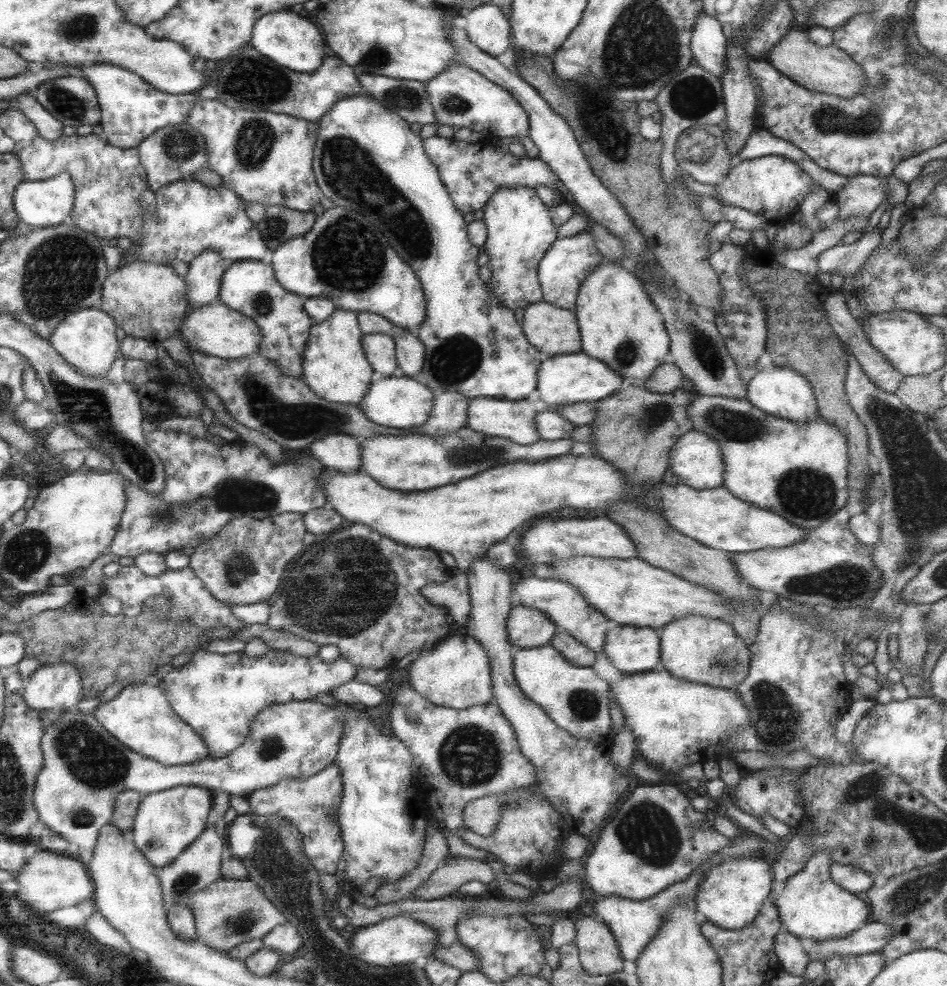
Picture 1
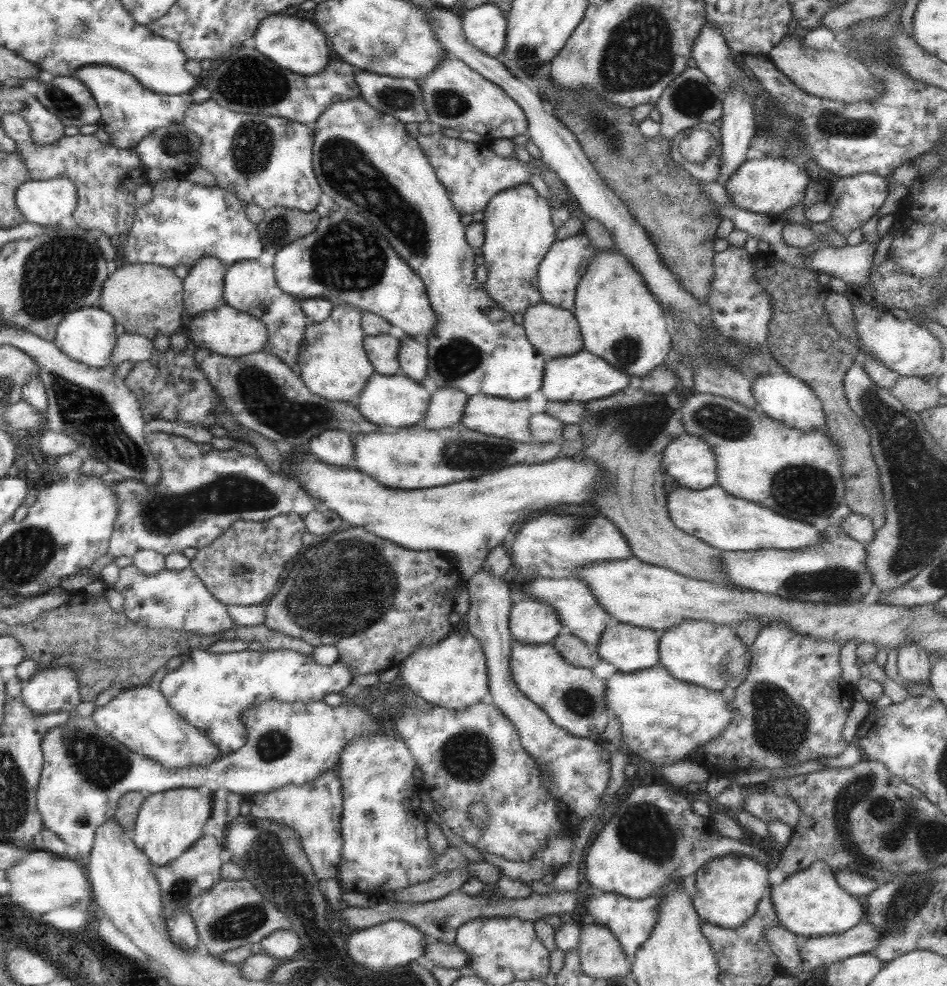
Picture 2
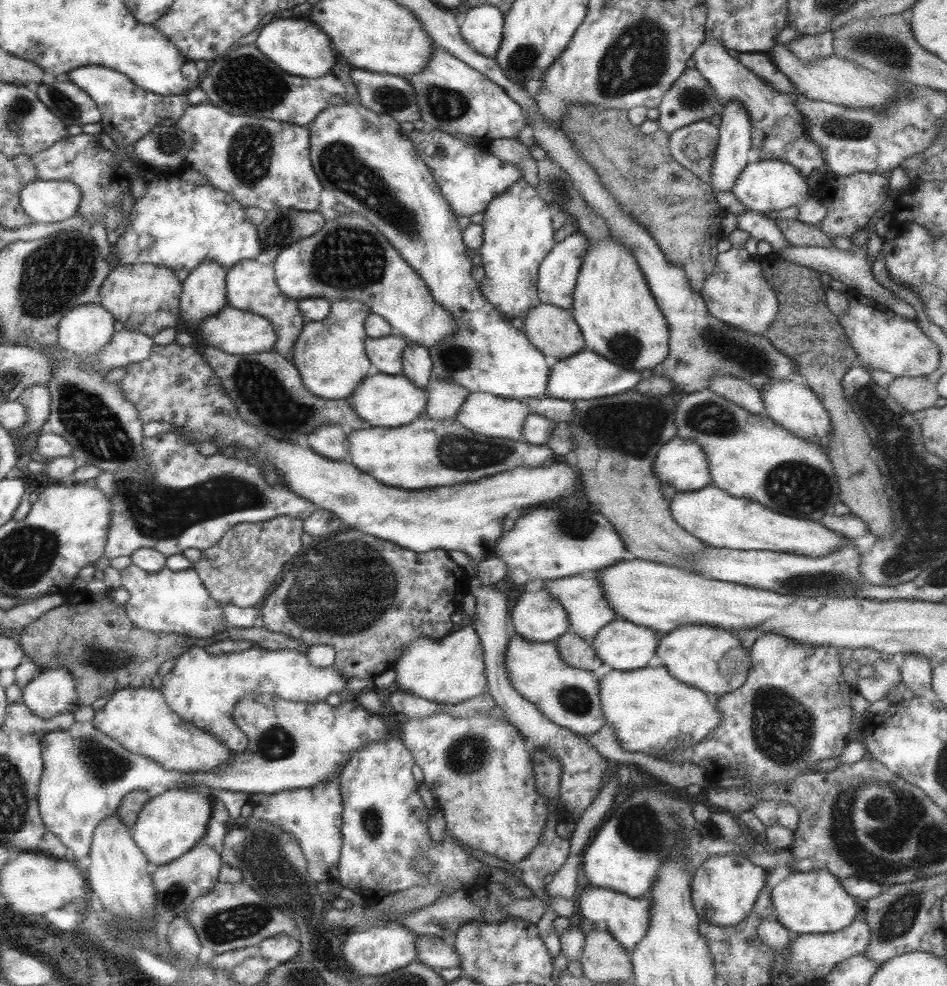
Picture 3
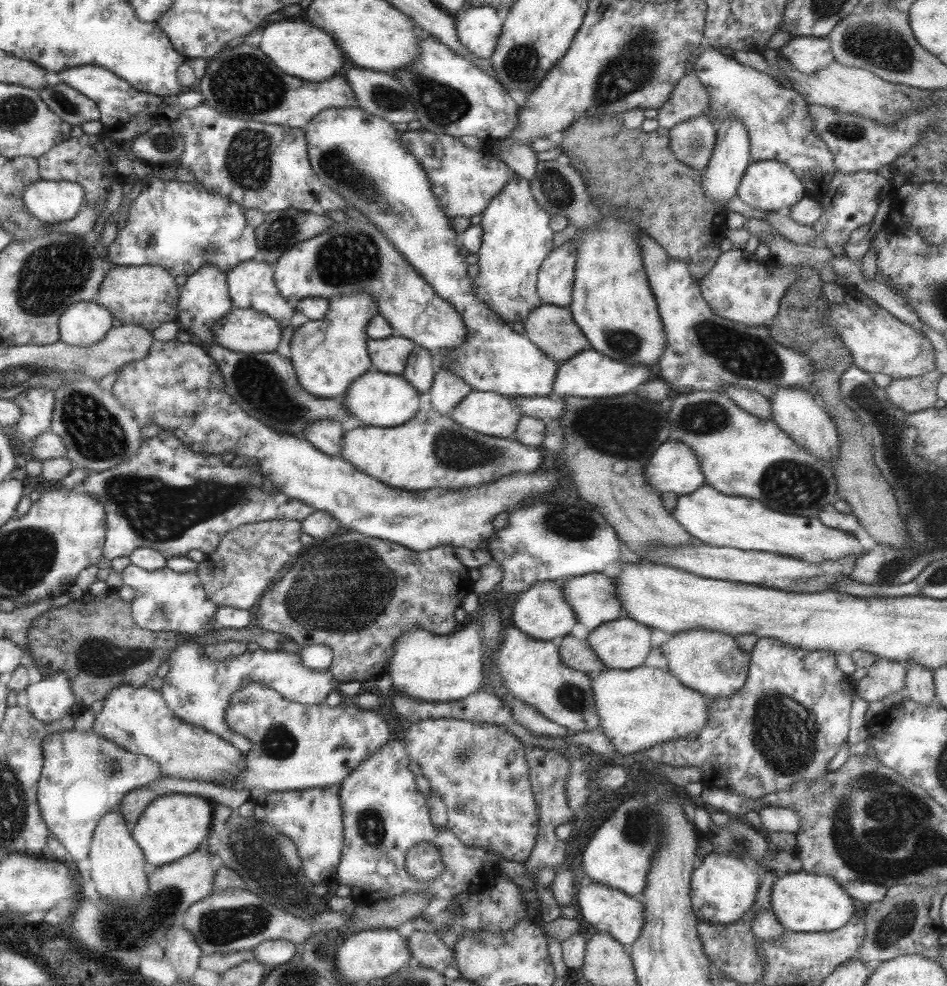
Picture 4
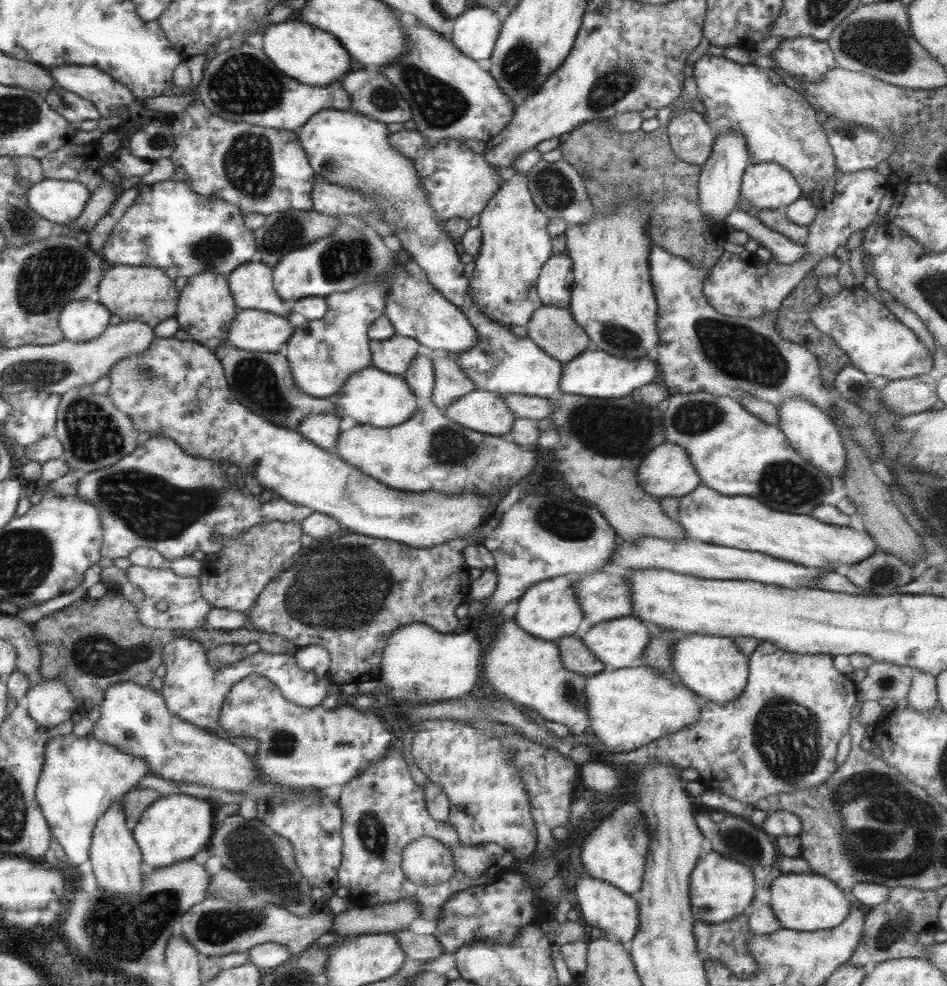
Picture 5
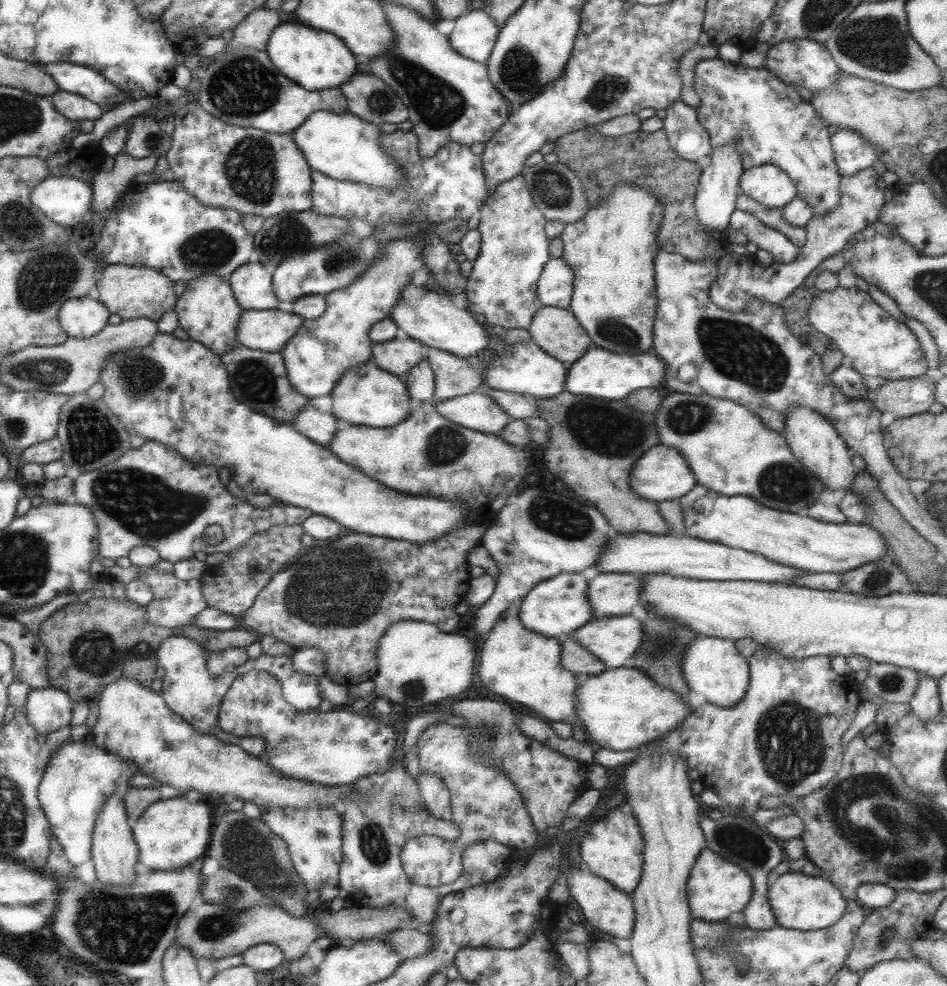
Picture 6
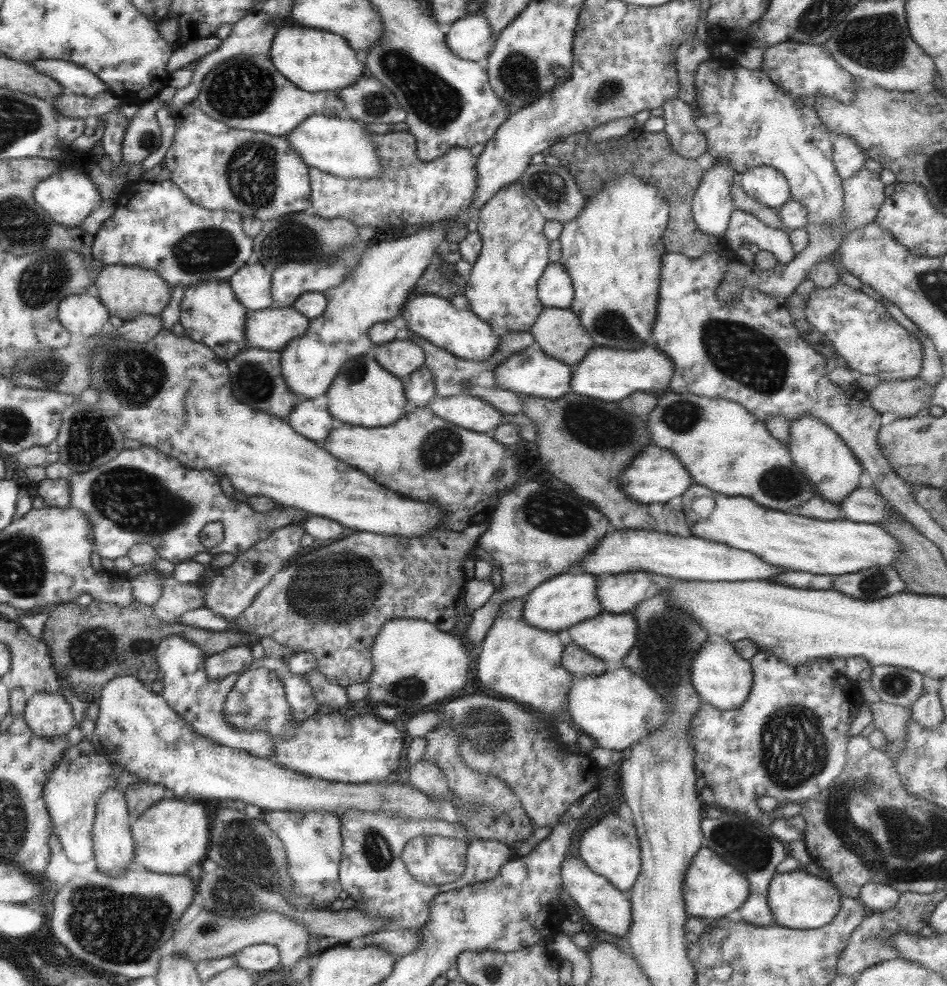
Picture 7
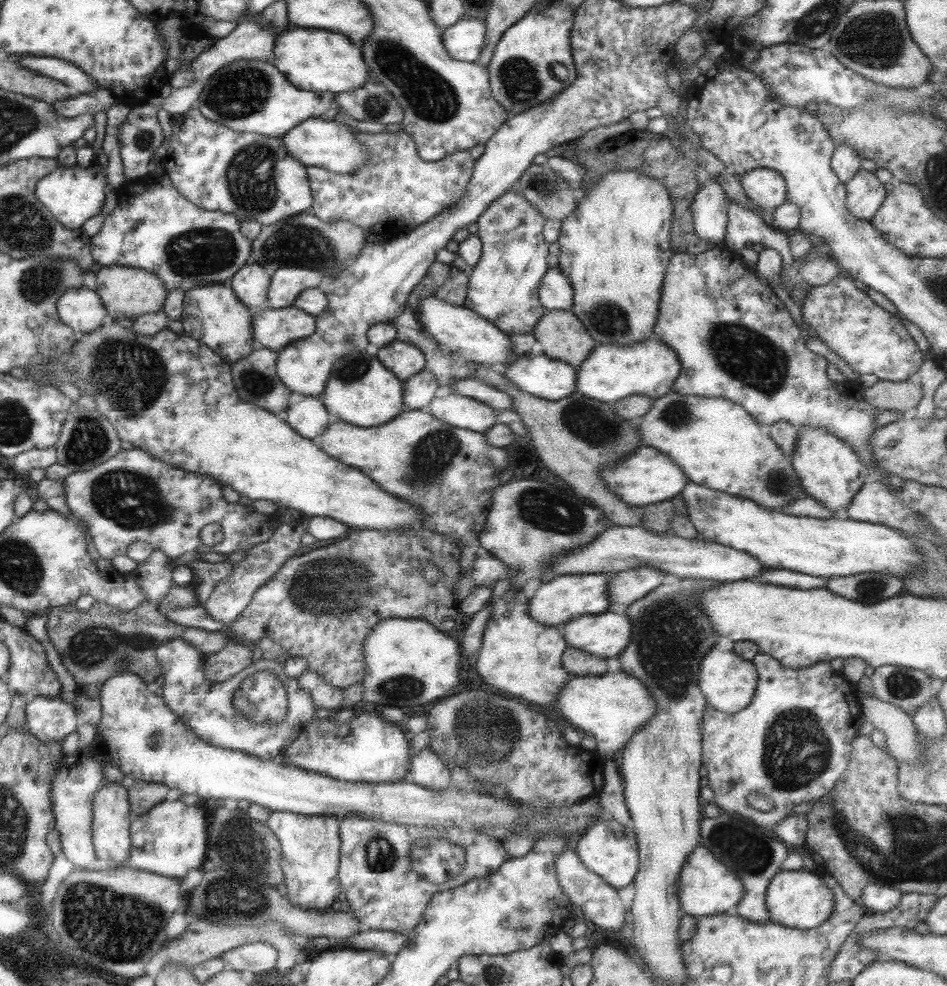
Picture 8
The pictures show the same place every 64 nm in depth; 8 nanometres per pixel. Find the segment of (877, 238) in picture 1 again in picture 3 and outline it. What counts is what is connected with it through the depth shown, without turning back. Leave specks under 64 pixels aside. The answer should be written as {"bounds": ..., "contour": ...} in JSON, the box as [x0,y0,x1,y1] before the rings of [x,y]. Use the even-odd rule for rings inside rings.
{"bounds":[778,244,917,321],"contour":[[[789,244],[789,246],[780,250],[778,255],[780,255],[780,258],[785,262],[817,271],[820,274],[828,274],[832,279],[846,284],[851,290],[860,292],[862,295],[874,300],[879,308],[890,309],[890,311],[894,311],[894,313],[898,313],[898,315],[902,315],[902,317],[906,317],[906,319],[916,321],[917,315],[912,305],[902,300],[902,298],[896,298],[894,294],[890,294],[890,290],[884,288],[874,279],[870,262],[868,262],[868,258],[866,257],[866,250],[866,246],[850,251],[837,249],[836,247],[796,247]]]}

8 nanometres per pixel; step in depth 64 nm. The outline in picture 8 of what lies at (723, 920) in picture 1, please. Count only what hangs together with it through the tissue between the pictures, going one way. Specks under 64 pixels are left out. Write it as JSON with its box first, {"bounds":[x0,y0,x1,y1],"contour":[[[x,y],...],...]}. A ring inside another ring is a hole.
{"bounds":[678,844,744,918],"contour":[[[702,844],[692,850],[678,876],[678,897],[680,897],[680,908],[684,913],[695,918],[732,913],[742,900],[742,894],[744,894],[744,885],[740,877],[722,860],[718,860]]]}

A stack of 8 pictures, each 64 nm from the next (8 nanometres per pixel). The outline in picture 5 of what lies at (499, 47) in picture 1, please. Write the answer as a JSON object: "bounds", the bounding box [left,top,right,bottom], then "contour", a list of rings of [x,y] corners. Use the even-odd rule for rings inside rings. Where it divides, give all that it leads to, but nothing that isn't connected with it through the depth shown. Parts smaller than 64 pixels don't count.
{"bounds":[451,7,502,60],"contour":[[[488,7],[466,10],[454,19],[451,41],[468,58],[488,60],[492,56],[502,23],[495,10]]]}

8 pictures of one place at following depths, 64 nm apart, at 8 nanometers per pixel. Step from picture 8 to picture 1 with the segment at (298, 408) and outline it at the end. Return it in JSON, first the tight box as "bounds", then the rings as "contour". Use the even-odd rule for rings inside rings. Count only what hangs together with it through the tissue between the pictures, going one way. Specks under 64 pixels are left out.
{"bounds":[310,434,362,472],"contour":[[[326,434],[310,444],[312,456],[333,472],[360,472],[362,441],[348,434]]]}

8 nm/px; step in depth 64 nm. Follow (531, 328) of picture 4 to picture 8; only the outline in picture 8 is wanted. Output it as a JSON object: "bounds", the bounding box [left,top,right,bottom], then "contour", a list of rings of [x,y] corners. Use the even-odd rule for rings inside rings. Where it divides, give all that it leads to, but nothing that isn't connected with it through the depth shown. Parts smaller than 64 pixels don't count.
{"bounds":[532,310,598,369],"contour":[[[571,310],[545,311],[536,323],[532,334],[535,340],[542,345],[543,353],[546,356],[566,362],[575,369],[588,358],[592,349],[598,345],[594,338],[588,334],[584,324]]]}

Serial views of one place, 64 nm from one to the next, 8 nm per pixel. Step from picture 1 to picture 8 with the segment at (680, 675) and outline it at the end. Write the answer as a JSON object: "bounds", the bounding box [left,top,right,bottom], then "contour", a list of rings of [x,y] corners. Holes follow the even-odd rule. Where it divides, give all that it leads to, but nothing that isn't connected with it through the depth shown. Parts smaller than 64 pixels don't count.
{"bounds":[698,647,757,714],"contour":[[[712,647],[706,657],[700,661],[698,687],[707,704],[724,714],[736,714],[750,706],[750,700],[756,691],[757,670],[751,661],[738,656],[734,651],[723,651]]]}

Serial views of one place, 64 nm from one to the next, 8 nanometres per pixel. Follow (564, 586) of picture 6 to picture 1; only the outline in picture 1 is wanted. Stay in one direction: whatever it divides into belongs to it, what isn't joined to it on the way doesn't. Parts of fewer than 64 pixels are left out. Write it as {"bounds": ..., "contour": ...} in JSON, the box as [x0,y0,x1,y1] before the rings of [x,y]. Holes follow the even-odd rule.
{"bounds":[506,605,558,650],"contour":[[[515,605],[508,613],[506,626],[508,642],[515,650],[548,645],[558,632],[556,624],[552,624],[540,610],[528,606]]]}

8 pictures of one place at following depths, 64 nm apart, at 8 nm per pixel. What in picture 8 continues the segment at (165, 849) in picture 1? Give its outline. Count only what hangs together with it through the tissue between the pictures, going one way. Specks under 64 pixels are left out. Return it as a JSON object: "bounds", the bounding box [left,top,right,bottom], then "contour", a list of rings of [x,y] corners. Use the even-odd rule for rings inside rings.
{"bounds":[126,800,208,879],"contour":[[[180,800],[162,801],[152,807],[144,815],[138,815],[131,819],[130,826],[130,856],[126,862],[134,865],[136,869],[163,877],[182,879],[194,868],[200,868],[207,859],[208,850],[208,822],[206,822],[206,812],[198,807],[188,806]]]}

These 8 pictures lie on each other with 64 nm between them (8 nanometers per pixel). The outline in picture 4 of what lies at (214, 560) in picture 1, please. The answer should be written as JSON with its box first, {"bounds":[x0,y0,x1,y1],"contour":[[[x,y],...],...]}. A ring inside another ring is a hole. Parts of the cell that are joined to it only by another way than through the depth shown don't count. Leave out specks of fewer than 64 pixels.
{"bounds":[196,519,303,610],"contour":[[[274,519],[242,525],[226,533],[214,551],[205,555],[198,563],[196,574],[212,603],[253,610],[262,594],[287,569],[288,562],[301,552],[303,532],[301,521]]]}

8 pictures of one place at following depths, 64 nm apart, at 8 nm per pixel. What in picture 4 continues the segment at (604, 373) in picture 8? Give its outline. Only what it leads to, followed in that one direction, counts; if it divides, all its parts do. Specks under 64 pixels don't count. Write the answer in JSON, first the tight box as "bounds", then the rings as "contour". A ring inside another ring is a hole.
{"bounds":[553,348,650,398],"contour":[[[592,348],[582,351],[582,354],[574,355],[558,365],[556,379],[554,379],[553,396],[558,398],[608,398],[632,393],[633,390],[650,380],[650,366],[628,366],[614,358],[606,356]]]}

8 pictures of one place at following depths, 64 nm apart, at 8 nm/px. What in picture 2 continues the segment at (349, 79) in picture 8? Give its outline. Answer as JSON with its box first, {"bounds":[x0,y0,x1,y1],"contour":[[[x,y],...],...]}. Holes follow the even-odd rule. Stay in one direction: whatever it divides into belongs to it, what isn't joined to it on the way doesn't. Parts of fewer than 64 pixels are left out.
{"bounds":[254,13,332,75],"contour":[[[276,13],[267,16],[258,23],[254,33],[255,47],[260,54],[269,58],[274,64],[301,75],[320,73],[332,58],[331,47],[323,32],[312,22],[298,17]]]}

